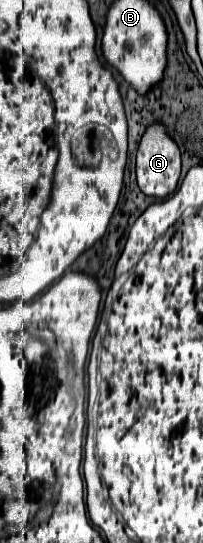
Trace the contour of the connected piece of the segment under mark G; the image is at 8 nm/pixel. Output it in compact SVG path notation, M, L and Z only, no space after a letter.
M152 124L142 136L136 156L136 176L146 196L166 198L176 190L180 180L180 150L164 126Z

